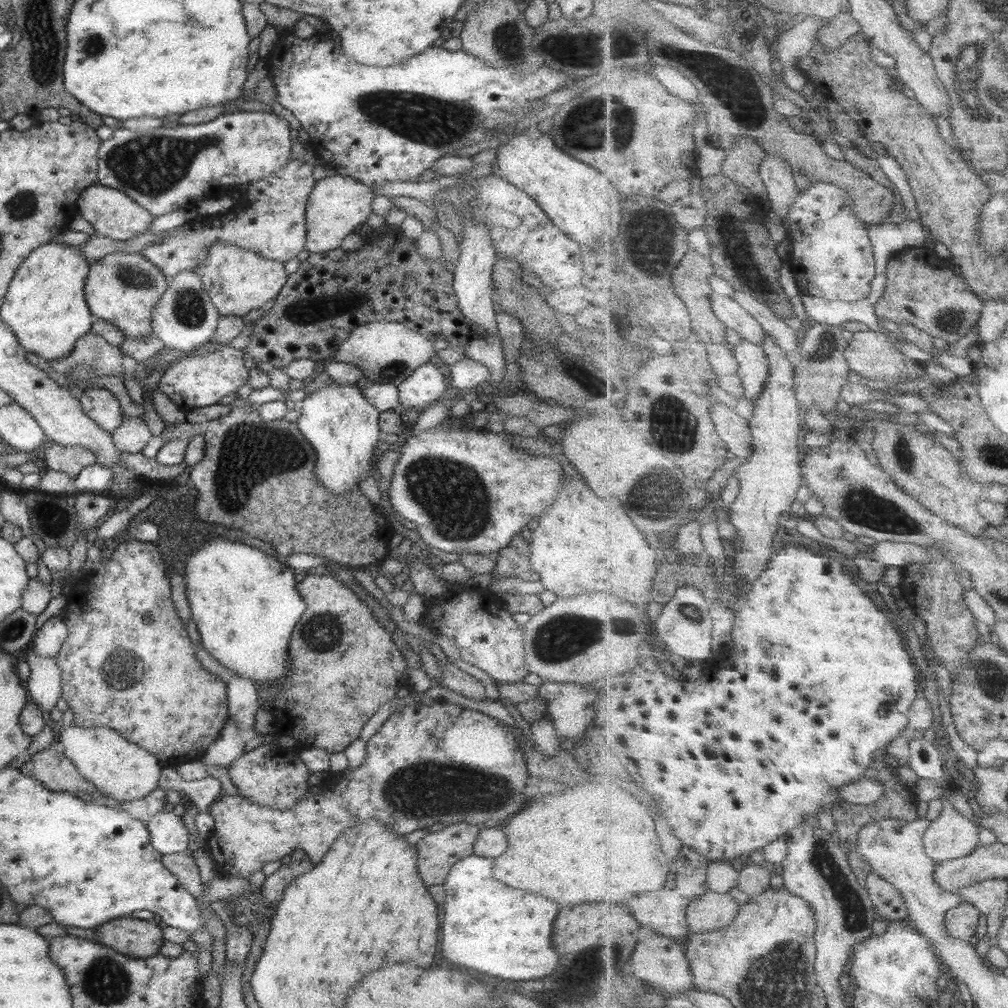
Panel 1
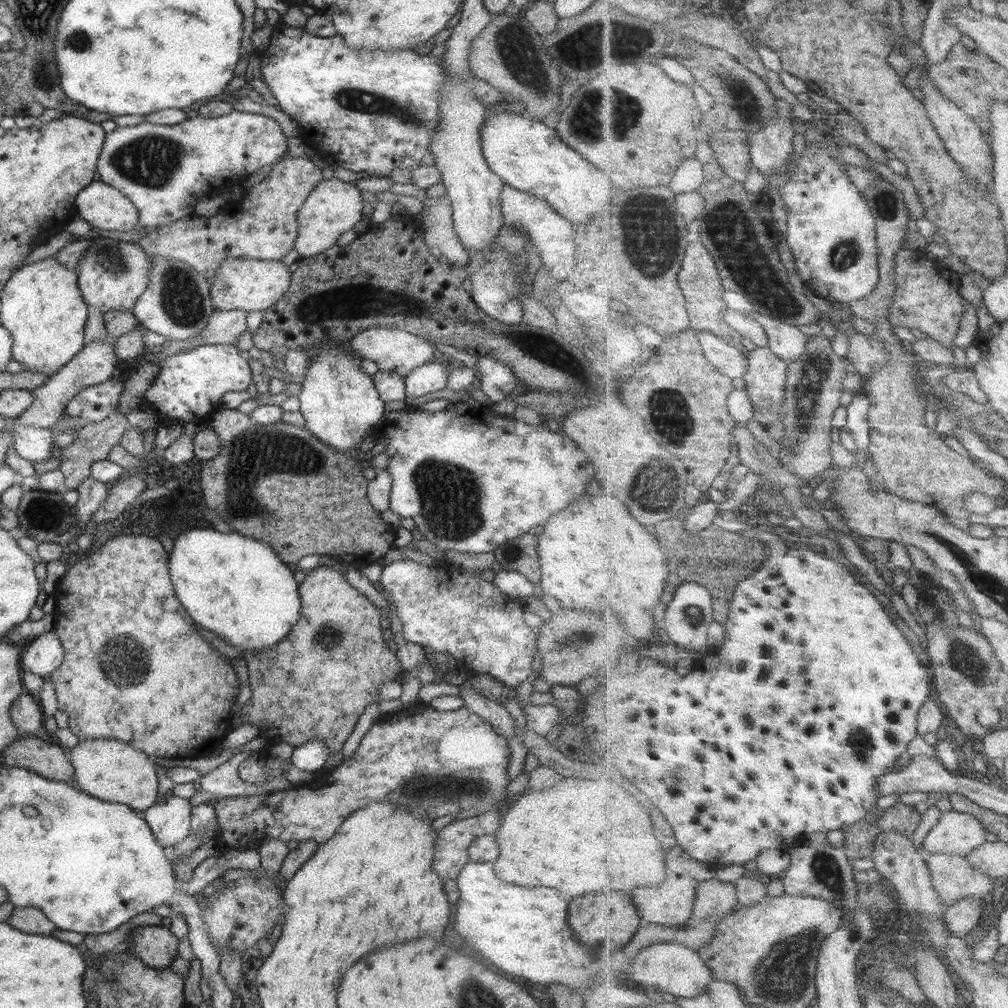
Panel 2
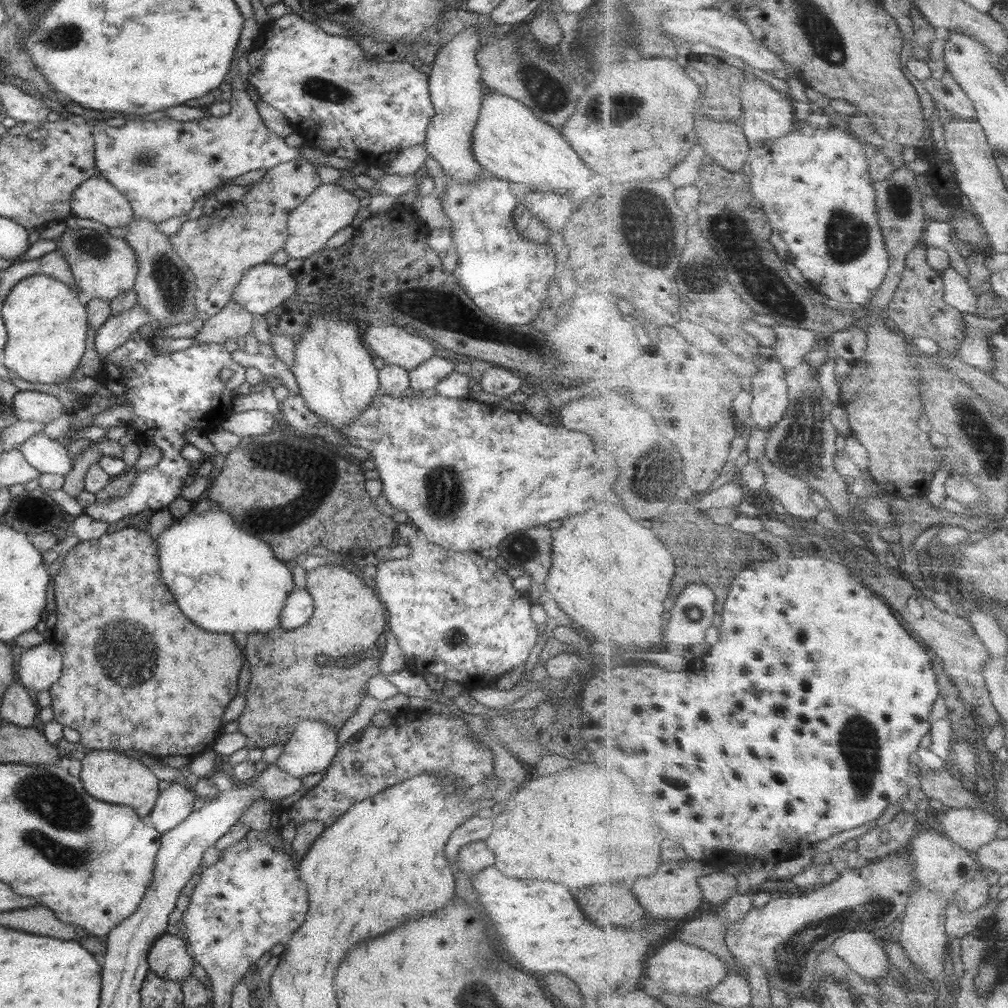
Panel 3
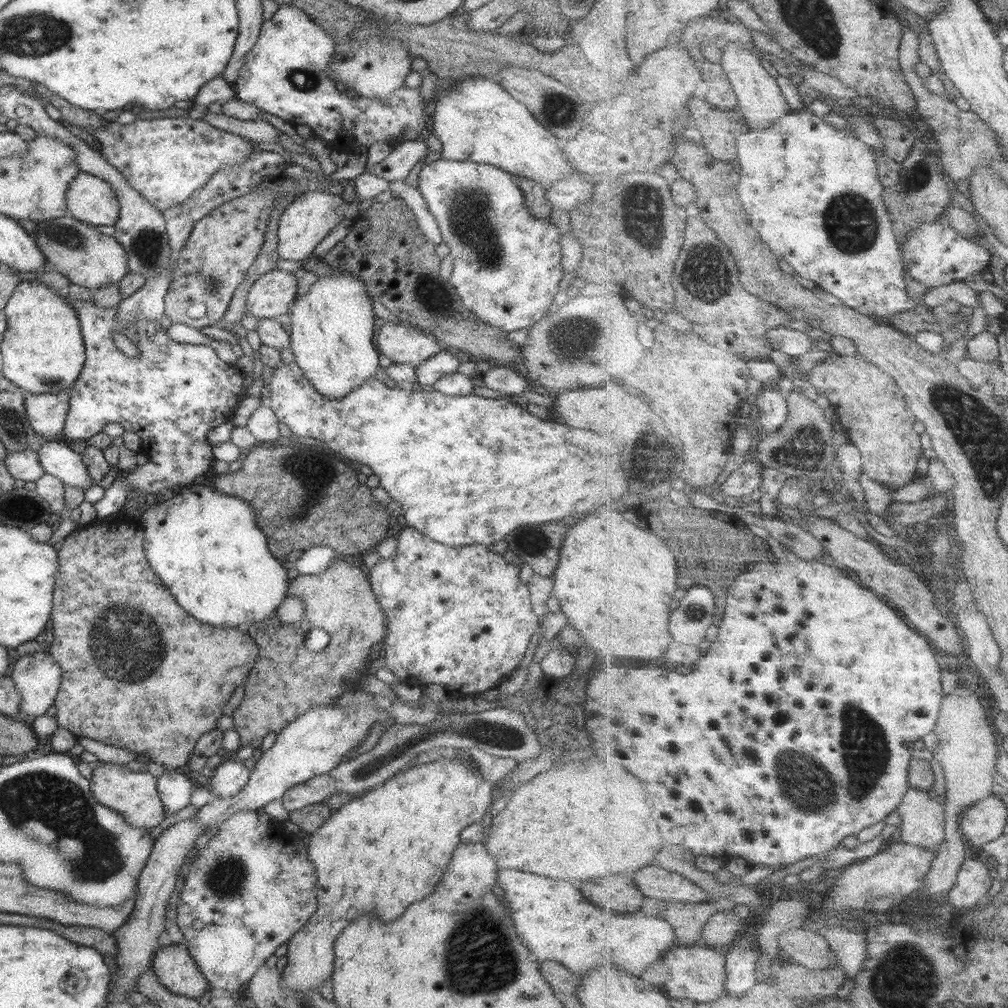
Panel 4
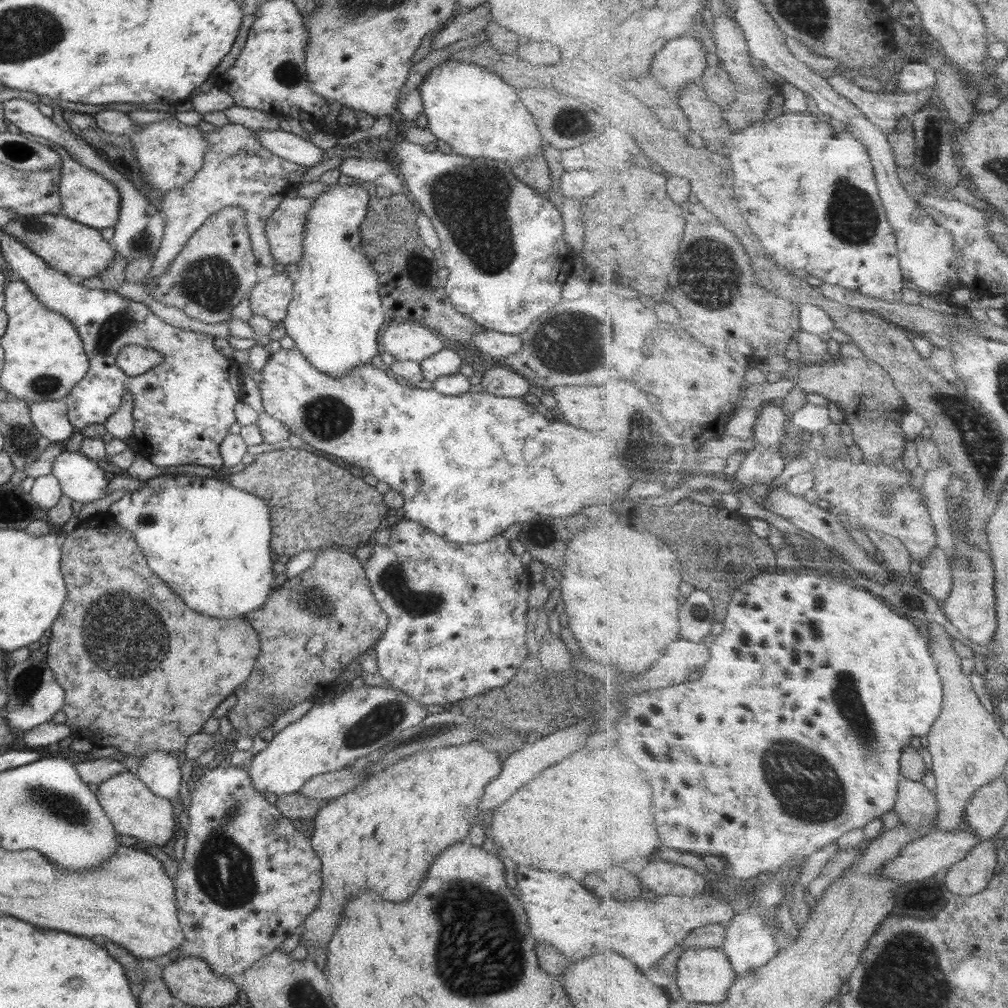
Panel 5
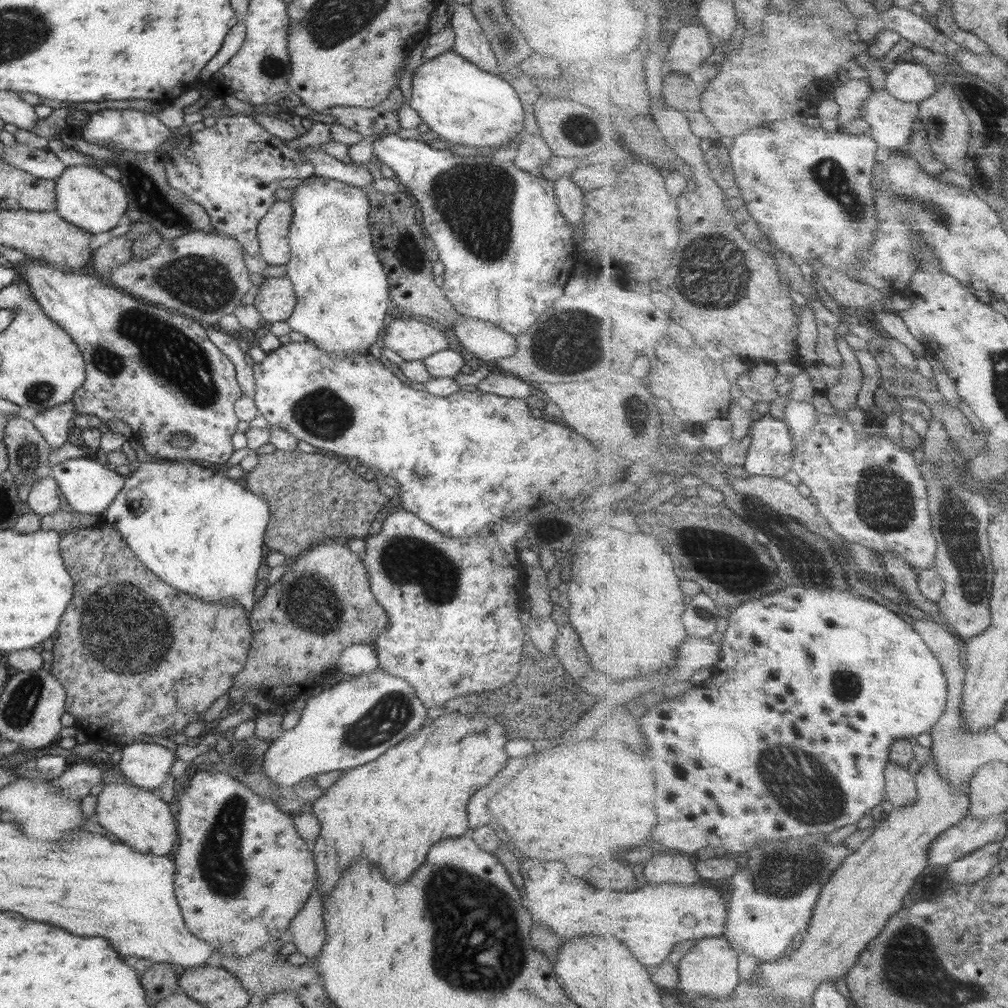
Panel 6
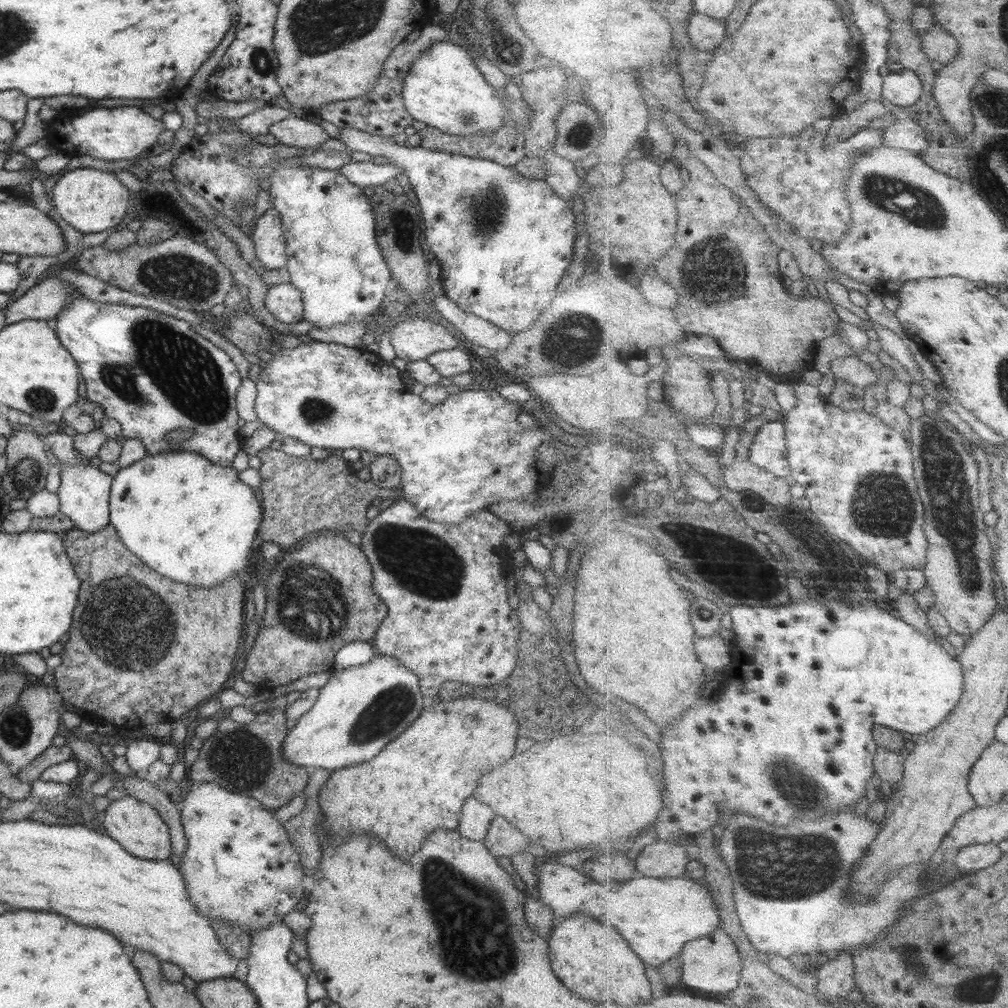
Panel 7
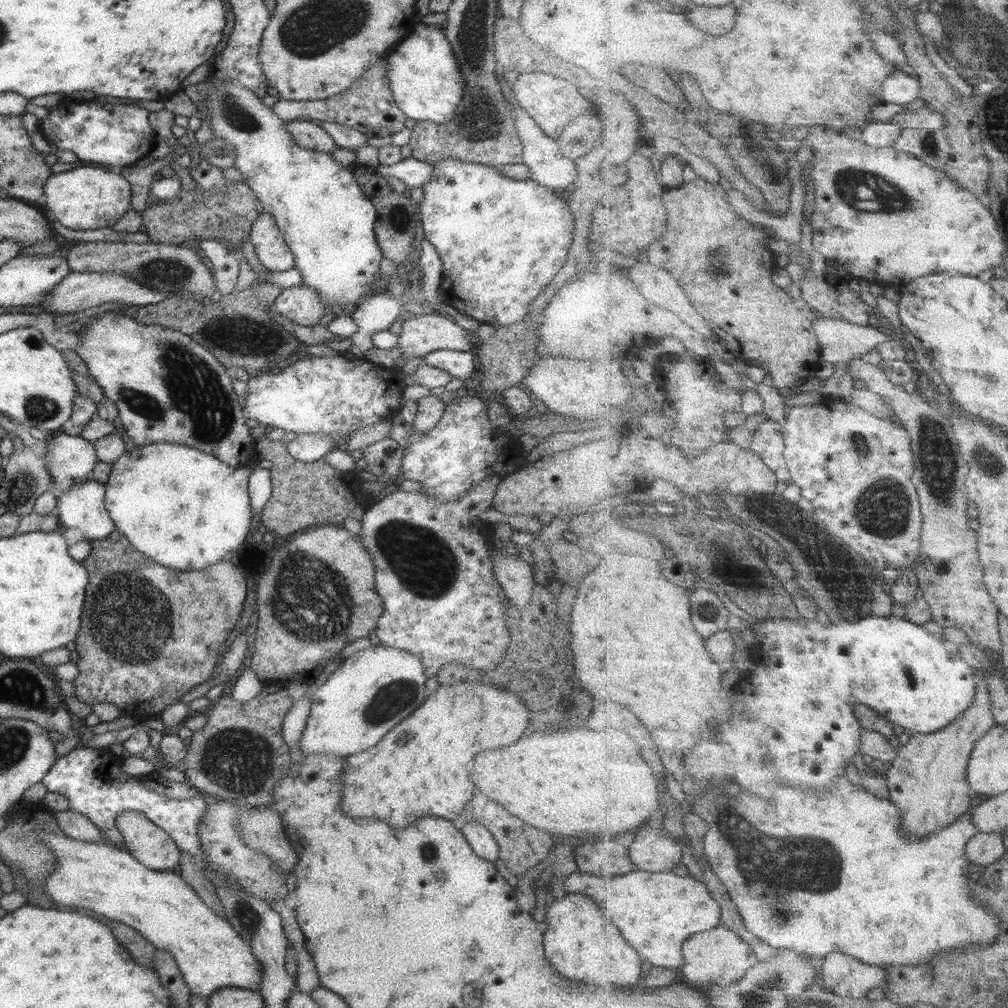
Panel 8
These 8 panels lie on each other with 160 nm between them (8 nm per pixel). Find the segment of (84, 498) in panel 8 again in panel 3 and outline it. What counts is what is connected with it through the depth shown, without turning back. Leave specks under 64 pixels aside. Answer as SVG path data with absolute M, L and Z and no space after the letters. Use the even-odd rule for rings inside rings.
M37 433L26 438L19 446L21 456L39 474L56 474L62 477L71 470L72 460L57 441Z

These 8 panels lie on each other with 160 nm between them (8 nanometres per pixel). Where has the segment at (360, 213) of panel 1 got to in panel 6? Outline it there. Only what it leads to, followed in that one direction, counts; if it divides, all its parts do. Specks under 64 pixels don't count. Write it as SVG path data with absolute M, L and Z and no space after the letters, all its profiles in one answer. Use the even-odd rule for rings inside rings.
M276 201L261 218L256 227L259 243L259 257L270 266L286 265L289 254L289 225L291 225L291 204Z

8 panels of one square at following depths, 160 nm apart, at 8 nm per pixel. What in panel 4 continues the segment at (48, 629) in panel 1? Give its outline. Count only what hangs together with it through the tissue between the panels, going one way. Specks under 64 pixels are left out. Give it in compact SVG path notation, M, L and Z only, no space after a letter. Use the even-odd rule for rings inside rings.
M45 650L20 656L11 668L10 680L21 696L21 716L41 716L53 704L61 681L61 669Z

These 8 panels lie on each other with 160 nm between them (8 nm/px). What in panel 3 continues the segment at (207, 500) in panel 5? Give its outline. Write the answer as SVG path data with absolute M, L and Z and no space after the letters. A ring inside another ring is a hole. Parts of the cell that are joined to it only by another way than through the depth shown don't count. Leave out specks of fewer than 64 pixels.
M214 505L205 513L195 513L192 506L184 517L173 517L173 522L159 535L156 545L159 546L159 570L163 582L173 594L179 610L193 624L209 632L231 635L234 632L269 632L277 626L277 617L294 589L290 568L276 559L266 542L235 528L231 516L218 506Z

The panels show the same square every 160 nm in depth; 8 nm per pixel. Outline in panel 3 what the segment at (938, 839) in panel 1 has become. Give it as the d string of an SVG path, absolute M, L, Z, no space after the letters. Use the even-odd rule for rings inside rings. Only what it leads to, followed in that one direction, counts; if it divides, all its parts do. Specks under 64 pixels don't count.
M952 808L942 814L938 814L937 819L942 826L942 834L972 853L983 847L984 844L989 844L992 840L995 840L999 825L1003 824L1003 821L999 820L995 814L991 814L987 810L973 808Z

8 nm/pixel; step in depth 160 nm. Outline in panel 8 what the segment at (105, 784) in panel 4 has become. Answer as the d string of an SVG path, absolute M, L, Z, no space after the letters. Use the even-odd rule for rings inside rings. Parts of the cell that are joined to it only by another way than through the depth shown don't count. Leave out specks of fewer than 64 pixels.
M121 812L114 818L123 848L141 866L154 871L172 871L180 850L173 839L139 812Z

